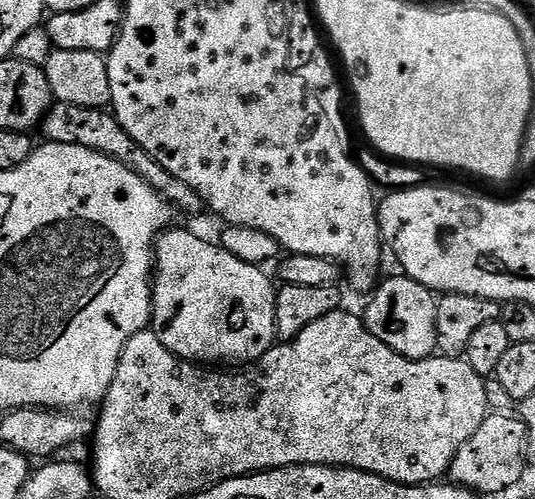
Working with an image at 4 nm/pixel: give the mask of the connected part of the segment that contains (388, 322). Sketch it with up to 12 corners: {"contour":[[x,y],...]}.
{"contour":[[405,274],[369,293],[366,329],[409,360],[435,355],[438,300]]}

